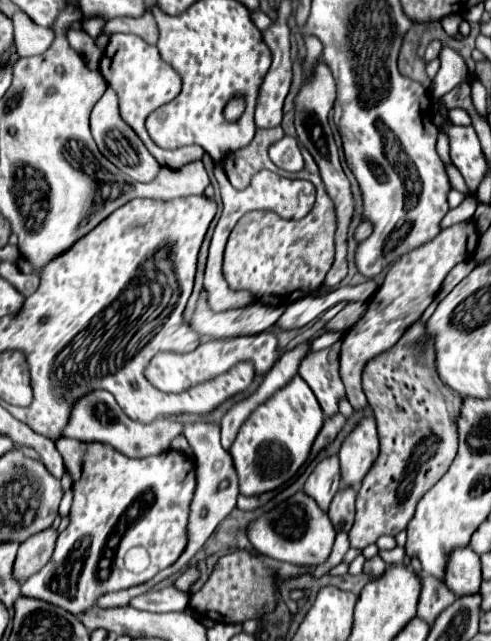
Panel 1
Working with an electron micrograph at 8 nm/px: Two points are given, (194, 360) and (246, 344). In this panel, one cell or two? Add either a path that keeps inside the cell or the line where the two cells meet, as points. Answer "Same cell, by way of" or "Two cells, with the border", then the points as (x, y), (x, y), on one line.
Same cell, by way of (213, 365)

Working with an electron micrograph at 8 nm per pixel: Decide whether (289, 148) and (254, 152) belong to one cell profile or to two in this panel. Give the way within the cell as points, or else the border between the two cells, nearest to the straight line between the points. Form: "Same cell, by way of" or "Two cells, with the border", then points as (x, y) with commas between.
Two cells, with the border (278, 171), (278, 167), (269, 157), (268, 148), (271, 143), (282, 139), (285, 134)

